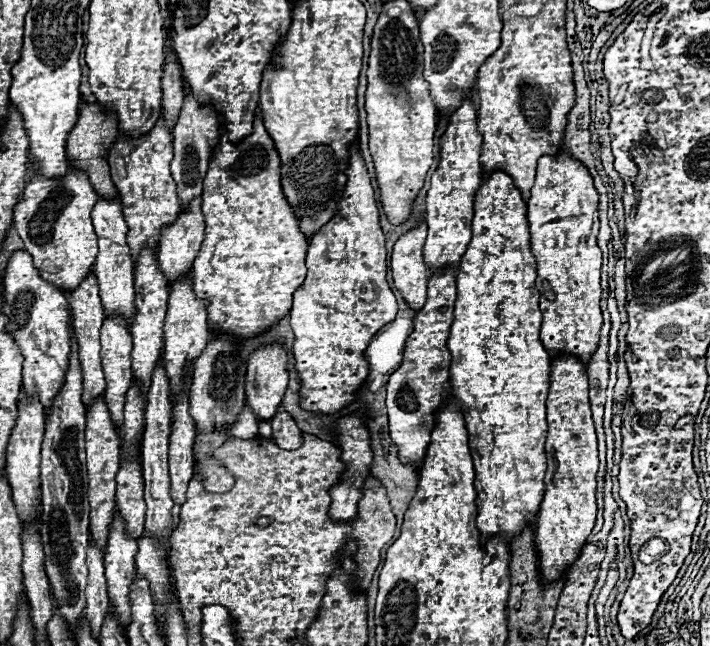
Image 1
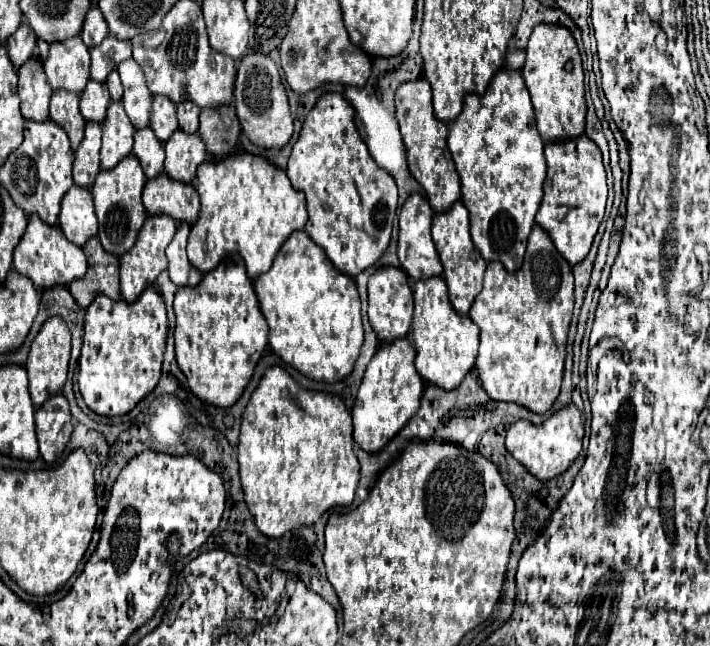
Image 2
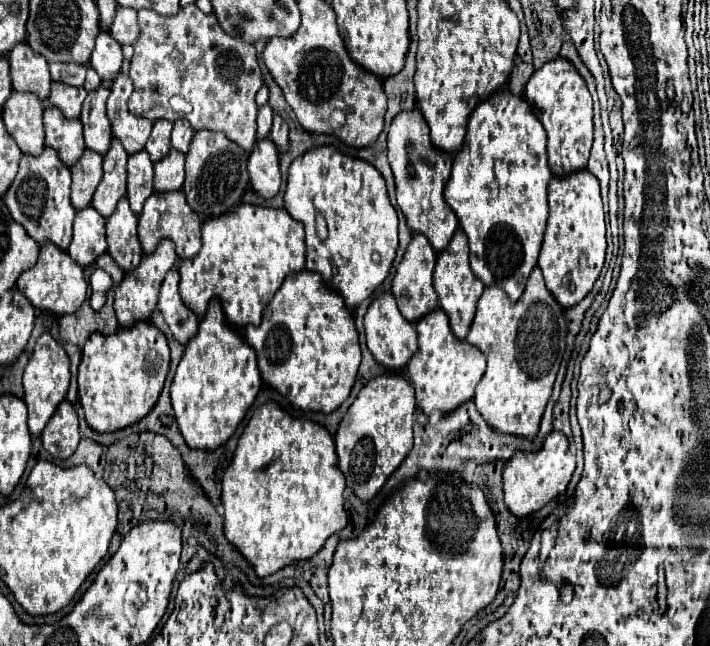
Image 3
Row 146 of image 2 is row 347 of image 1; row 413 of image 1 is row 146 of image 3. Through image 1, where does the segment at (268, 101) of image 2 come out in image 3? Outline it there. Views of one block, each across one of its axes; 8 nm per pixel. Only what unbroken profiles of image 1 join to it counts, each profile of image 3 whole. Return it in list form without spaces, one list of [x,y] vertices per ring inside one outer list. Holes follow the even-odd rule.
[[[258,138],[248,160],[250,186],[264,198],[272,198],[280,188],[280,154],[270,138]]]

